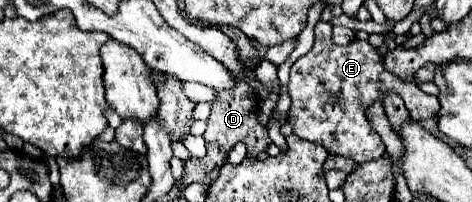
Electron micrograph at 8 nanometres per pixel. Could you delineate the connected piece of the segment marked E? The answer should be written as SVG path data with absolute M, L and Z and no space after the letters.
M318 22L314 32L316 42L312 50L298 58L290 70L288 94L292 98L292 108L288 112L288 122L296 136L324 146L330 154L352 158L354 162L364 164L384 154L384 144L366 118L366 108L376 98L382 98L386 90L394 90L404 98L410 118L416 122L434 118L440 110L436 96L424 94L414 82L402 82L398 76L392 76L392 72L382 66L380 54L366 40L354 40L346 46L336 46L332 42L330 22Z

